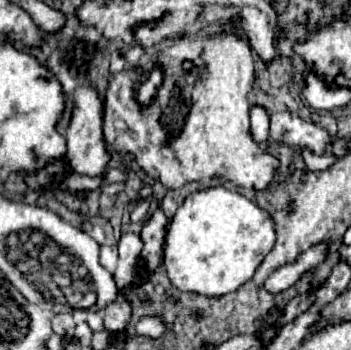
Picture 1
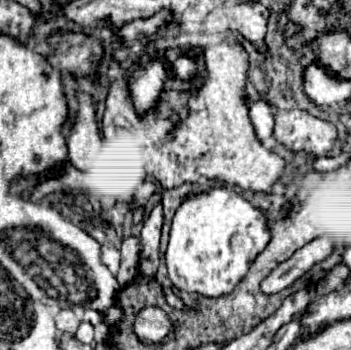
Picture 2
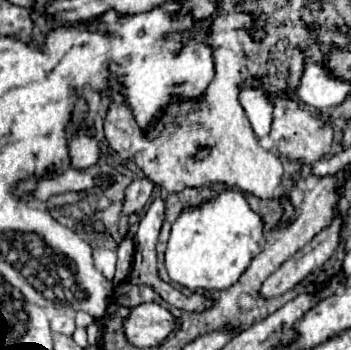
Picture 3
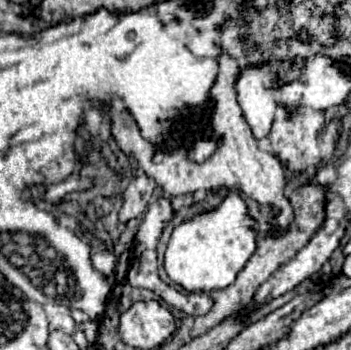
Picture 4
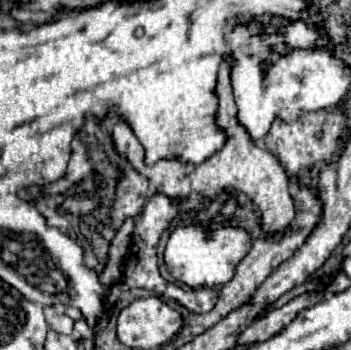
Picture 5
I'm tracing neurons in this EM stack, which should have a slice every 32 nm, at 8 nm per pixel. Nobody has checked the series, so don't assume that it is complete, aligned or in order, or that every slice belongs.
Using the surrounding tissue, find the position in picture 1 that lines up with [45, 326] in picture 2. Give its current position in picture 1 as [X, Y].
[41, 329]

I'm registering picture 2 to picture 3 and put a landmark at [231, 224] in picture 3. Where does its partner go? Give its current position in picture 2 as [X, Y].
[227, 221]

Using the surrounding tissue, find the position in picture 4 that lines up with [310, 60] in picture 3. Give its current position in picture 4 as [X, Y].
[313, 60]

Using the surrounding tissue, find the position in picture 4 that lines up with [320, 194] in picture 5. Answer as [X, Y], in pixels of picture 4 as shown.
[318, 198]

